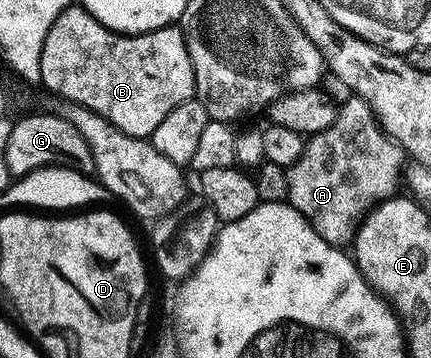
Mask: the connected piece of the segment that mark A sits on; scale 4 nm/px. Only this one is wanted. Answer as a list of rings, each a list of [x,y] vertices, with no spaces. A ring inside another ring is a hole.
[[[348,96],[348,99],[344,103],[339,103],[336,111],[336,118],[329,126],[318,131],[316,134],[311,135],[303,143],[303,150],[298,156],[295,163],[287,167],[286,170],[286,201],[289,206],[293,206],[300,215],[310,223],[311,226],[318,232],[318,236],[322,236],[322,240],[326,240],[331,246],[338,246],[341,248],[347,247],[355,239],[356,231],[360,228],[360,223],[367,218],[368,214],[371,213],[376,206],[379,206],[381,202],[385,202],[388,198],[397,197],[399,188],[402,186],[402,175],[406,170],[406,155],[401,150],[398,143],[393,142],[383,130],[380,129],[380,123],[376,121],[376,115],[372,113],[372,109],[362,101],[361,98],[355,96]]]

